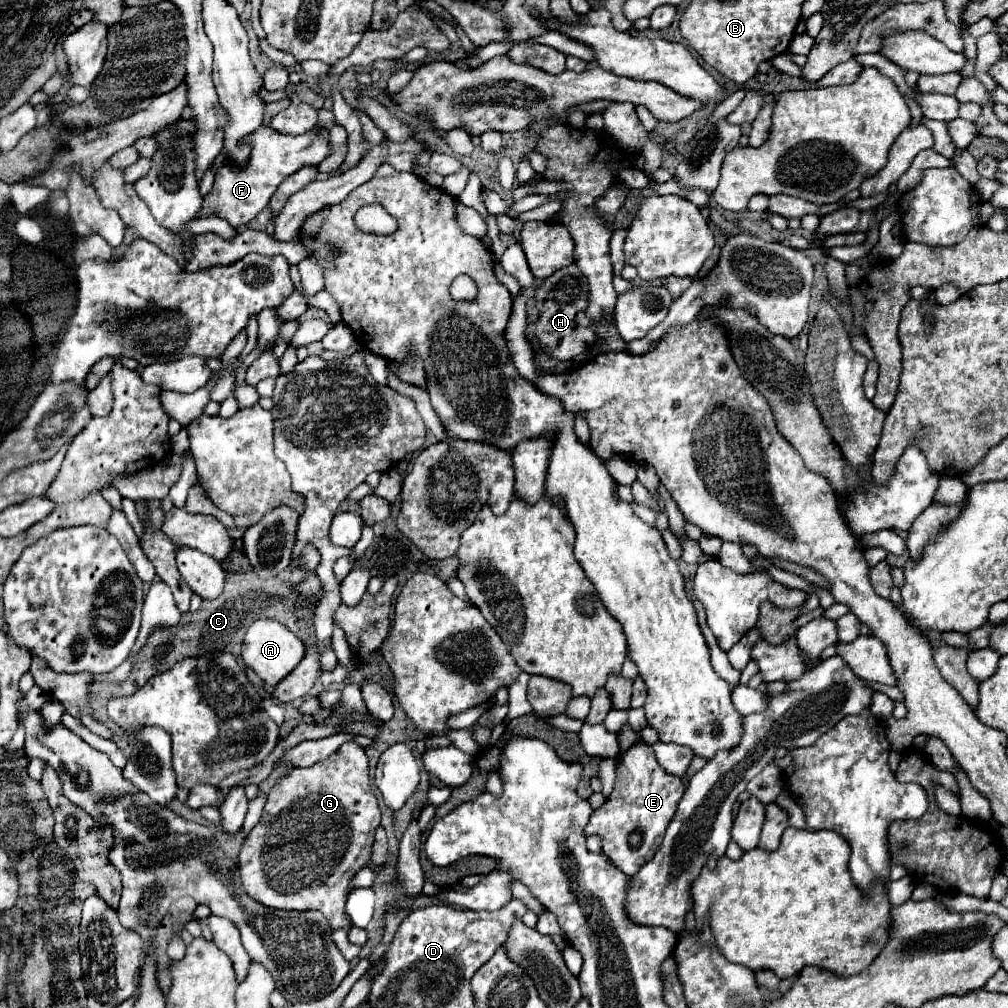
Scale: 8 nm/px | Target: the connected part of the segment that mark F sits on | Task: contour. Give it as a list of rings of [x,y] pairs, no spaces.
[[[261,125],[253,137],[249,137],[249,147],[253,153],[249,155],[249,165],[245,169],[233,169],[229,161],[225,161],[217,173],[211,191],[207,193],[201,213],[197,217],[223,217],[229,221],[231,227],[247,225],[251,219],[257,217],[259,211],[263,211],[271,199],[271,195],[277,191],[277,187],[297,169],[303,165],[319,165],[327,153],[329,153],[329,133],[327,129],[311,129],[303,135],[281,135],[275,133],[271,127]]]

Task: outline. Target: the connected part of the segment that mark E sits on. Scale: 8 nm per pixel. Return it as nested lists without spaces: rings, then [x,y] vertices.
[[[637,741],[637,745],[629,747],[621,759],[617,763],[613,793],[599,809],[591,813],[589,825],[585,825],[585,835],[589,837],[597,833],[603,841],[603,853],[611,859],[611,863],[623,873],[635,875],[659,849],[661,837],[665,835],[665,825],[669,825],[673,819],[677,801],[681,801],[685,787],[681,777],[667,773],[657,763],[653,747],[645,745],[645,741]]]

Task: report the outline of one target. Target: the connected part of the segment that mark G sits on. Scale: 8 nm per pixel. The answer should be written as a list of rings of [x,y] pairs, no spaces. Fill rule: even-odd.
[[[343,743],[325,761],[311,767],[293,767],[287,775],[279,777],[271,789],[259,823],[243,839],[239,851],[239,869],[243,889],[255,901],[273,909],[321,911],[333,931],[351,929],[351,917],[345,911],[349,885],[355,873],[371,861],[375,829],[381,823],[381,809],[377,797],[369,787],[369,763],[361,745]]]

